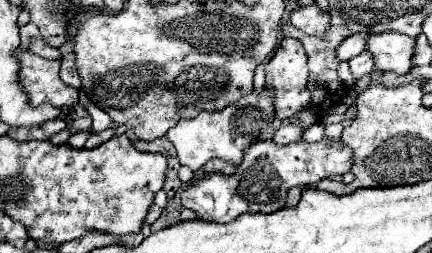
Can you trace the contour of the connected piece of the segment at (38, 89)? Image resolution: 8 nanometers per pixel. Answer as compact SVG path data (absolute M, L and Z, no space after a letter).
M18 50L20 58L20 84L28 94L32 106L40 106L44 102L62 108L78 104L78 90L70 88L58 76L60 60L46 60L28 50Z

